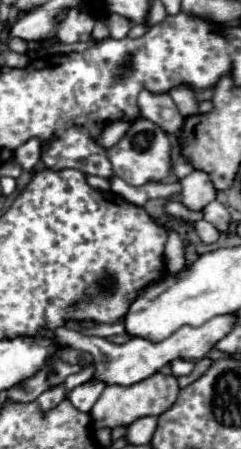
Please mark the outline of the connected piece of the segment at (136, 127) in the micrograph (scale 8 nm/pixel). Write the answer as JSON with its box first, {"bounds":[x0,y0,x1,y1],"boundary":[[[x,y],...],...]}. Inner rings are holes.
{"bounds":[107,116,171,186],"boundary":[[[139,116],[131,122],[129,132],[107,150],[107,158],[115,176],[123,178],[131,186],[143,186],[145,182],[161,182],[171,174],[171,142],[167,132],[151,120]]]}

